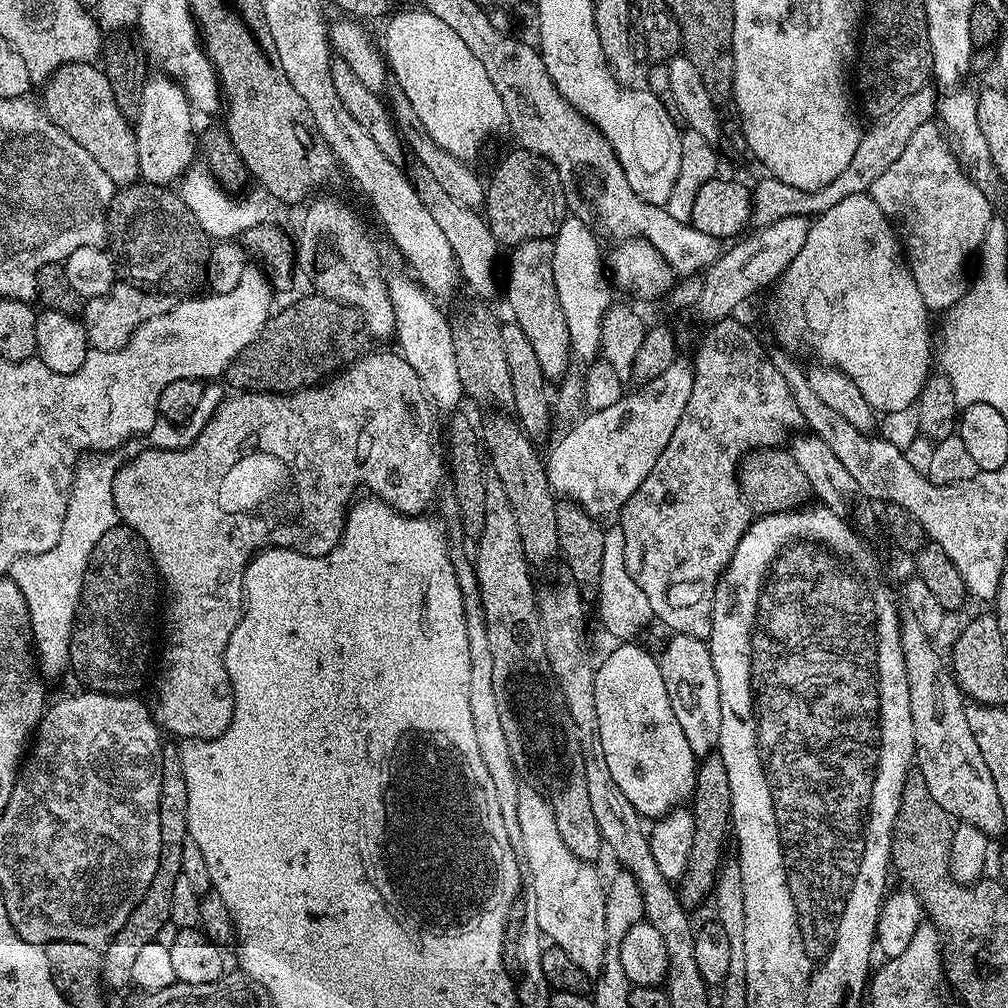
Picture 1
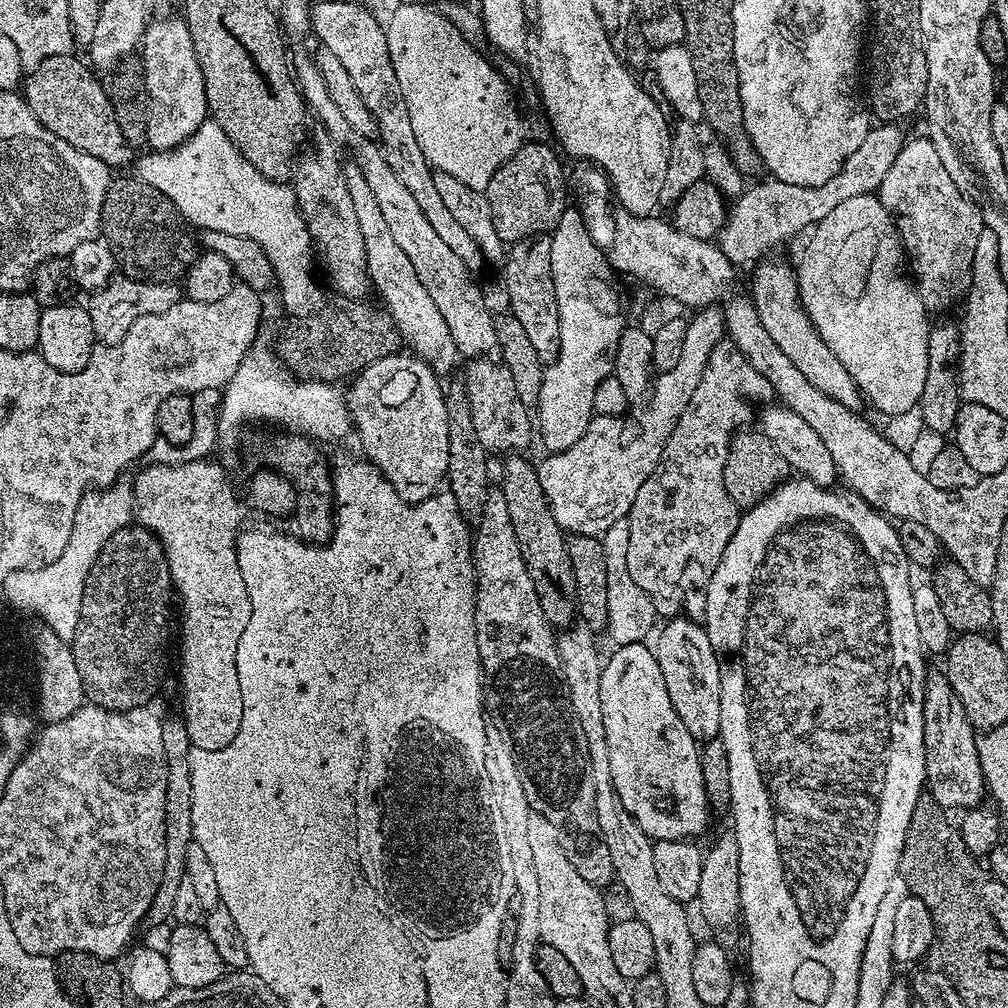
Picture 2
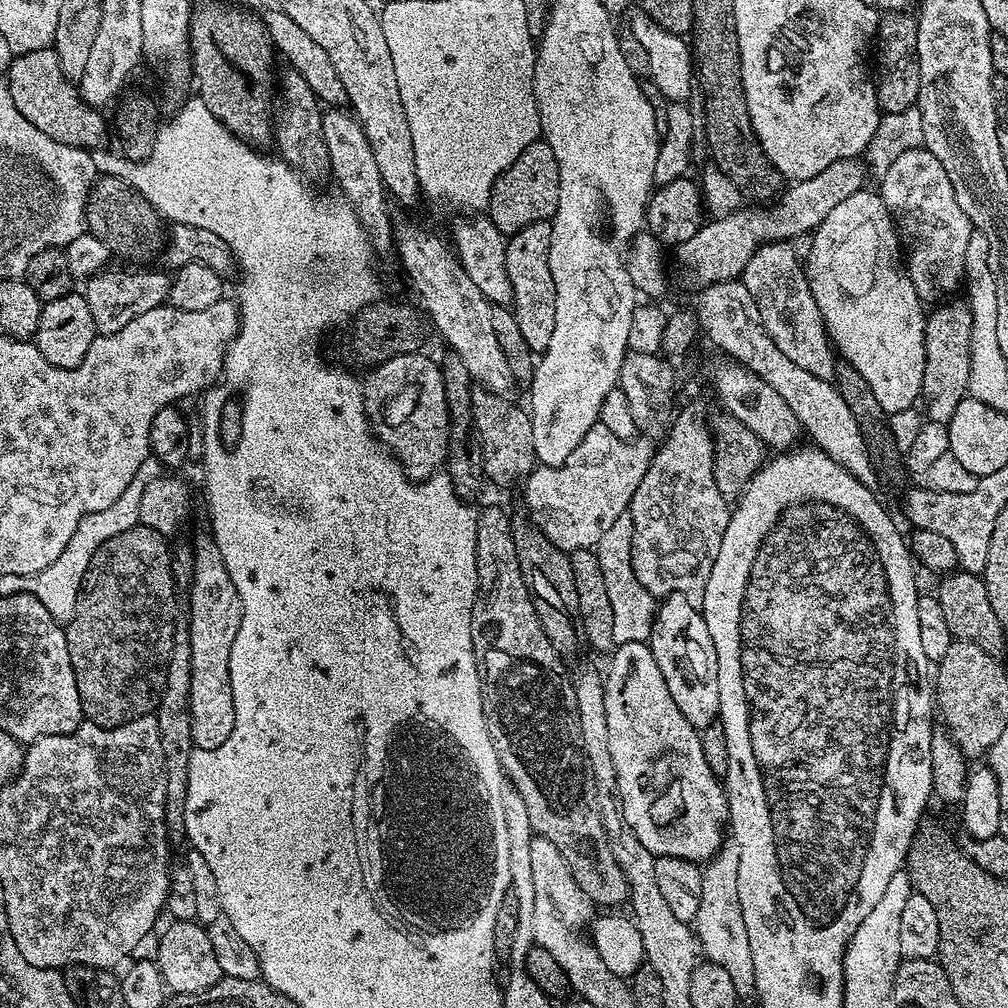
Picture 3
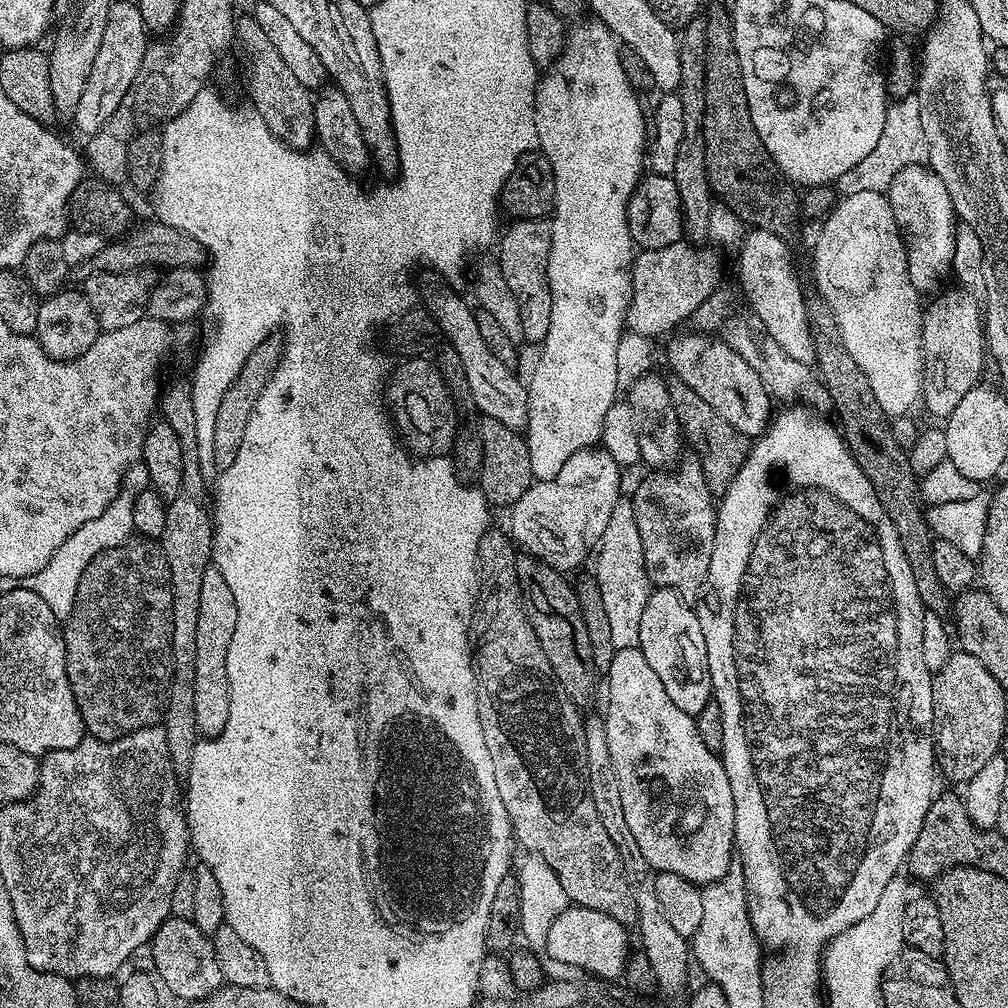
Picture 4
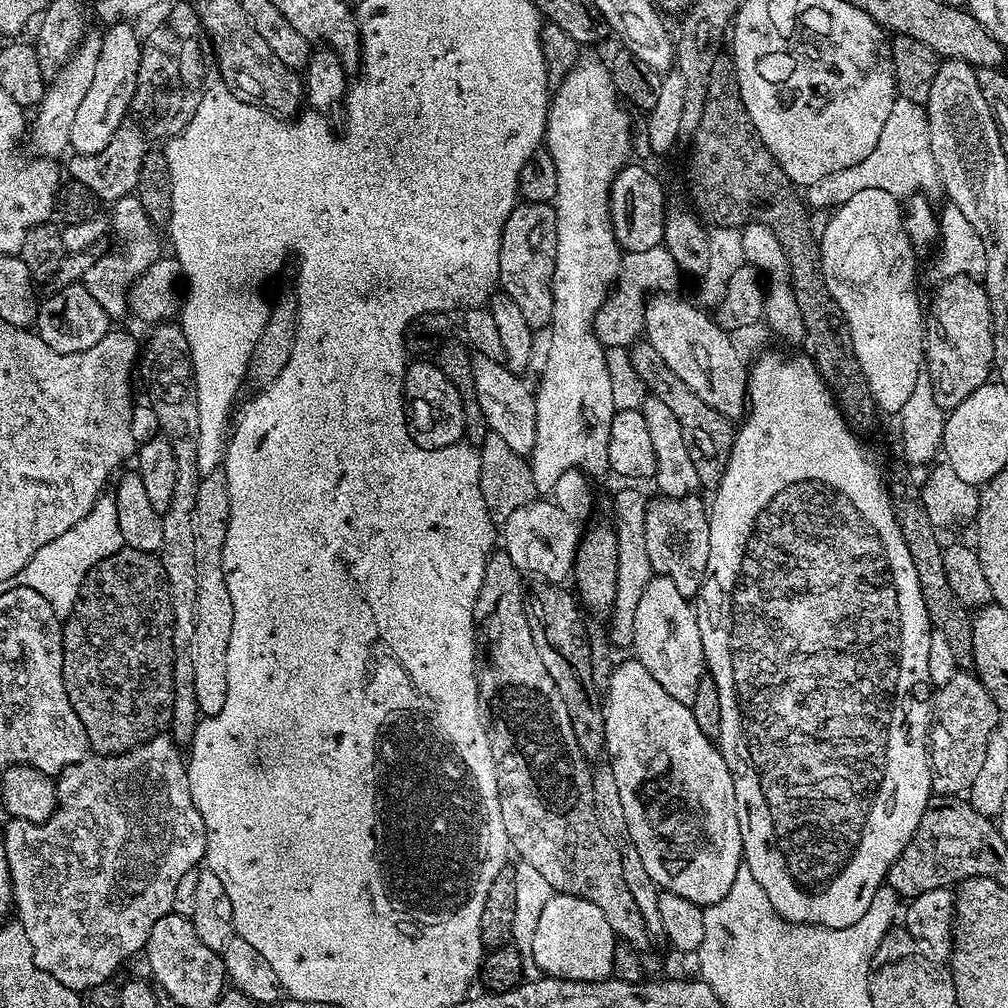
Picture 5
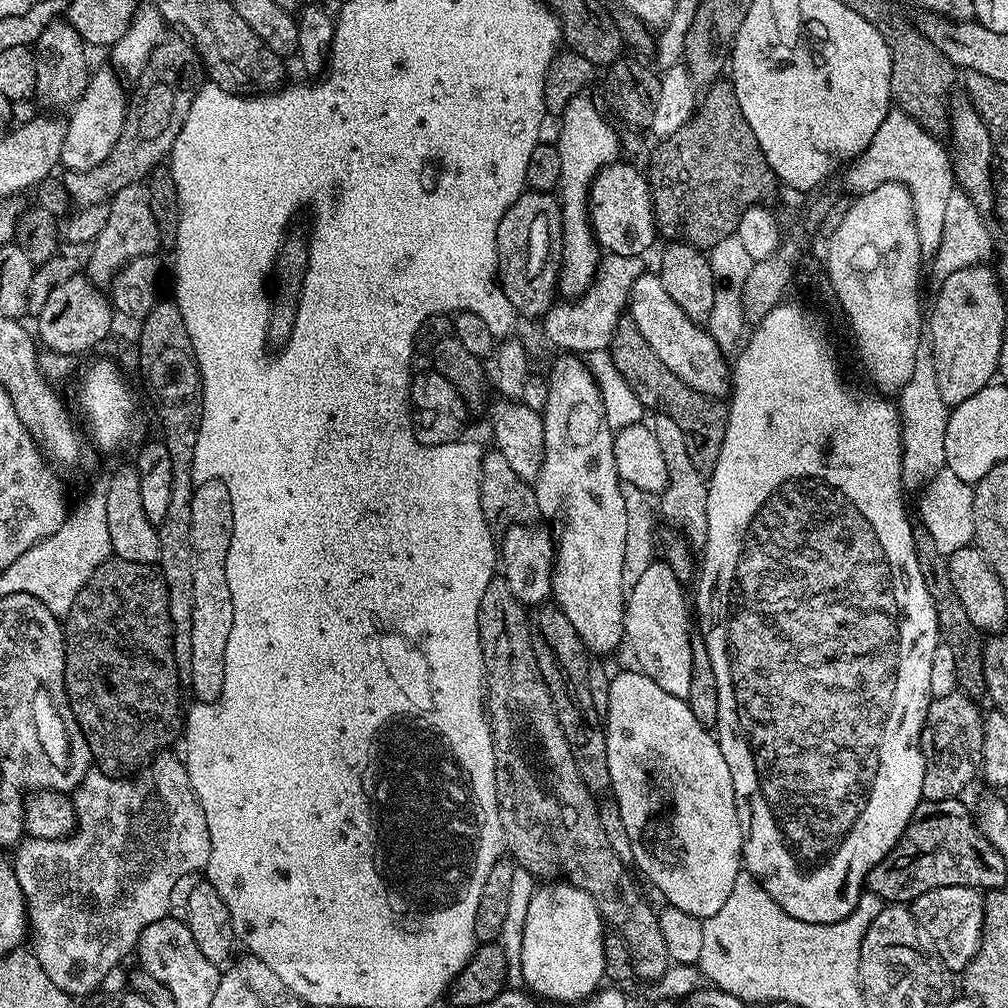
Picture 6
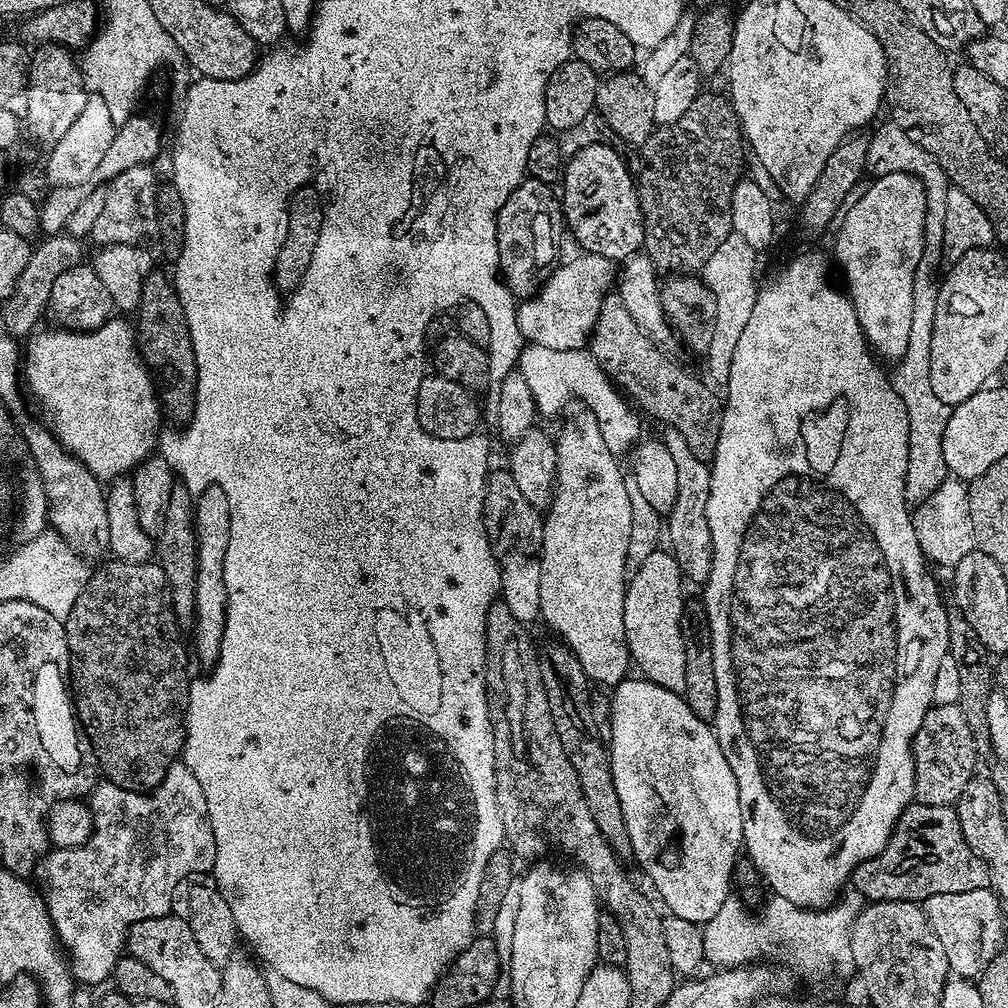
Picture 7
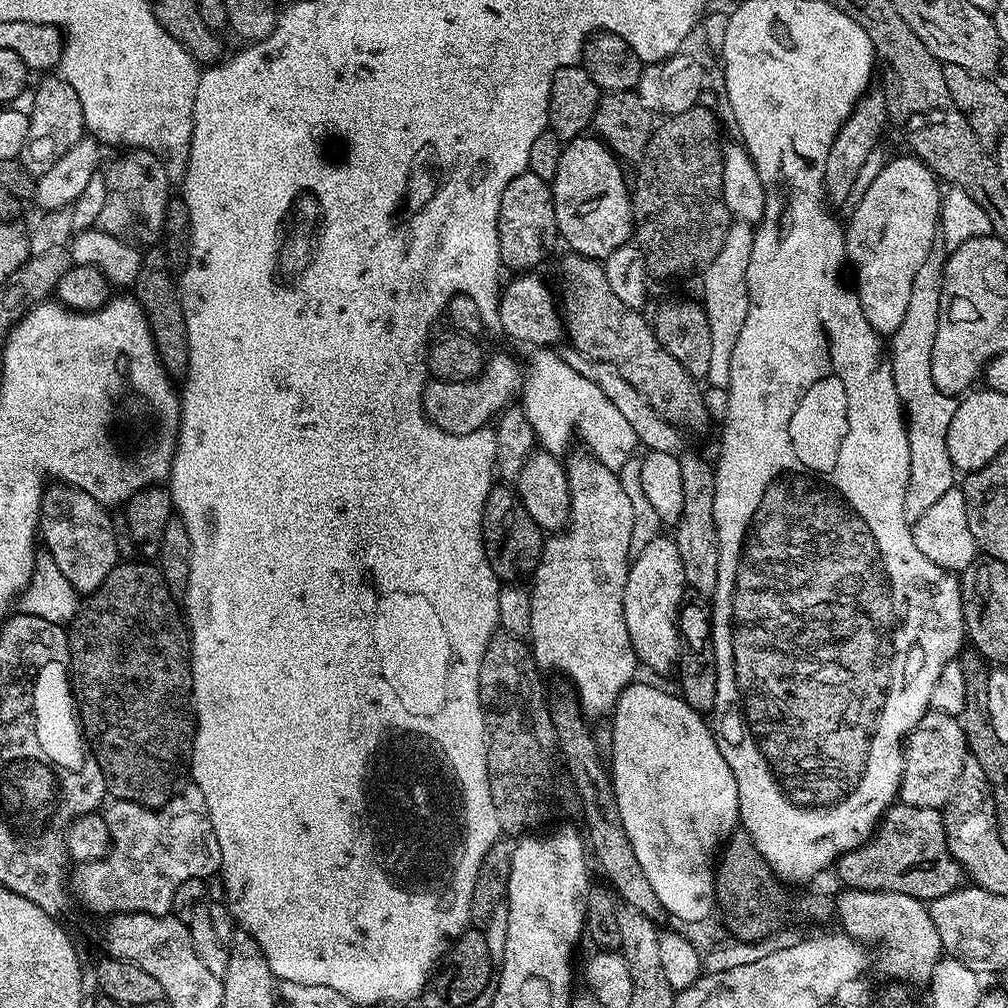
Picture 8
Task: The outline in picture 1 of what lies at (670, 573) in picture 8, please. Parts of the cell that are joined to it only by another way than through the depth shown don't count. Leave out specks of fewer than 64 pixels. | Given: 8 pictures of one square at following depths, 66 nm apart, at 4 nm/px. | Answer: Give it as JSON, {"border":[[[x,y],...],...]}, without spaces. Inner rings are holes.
{"border":[[[693,636],[671,637],[673,640],[664,648],[664,653],[659,653],[662,682],[666,682],[666,690],[670,694],[670,706],[674,706],[674,718],[678,718],[678,726],[682,726],[682,734],[686,734],[686,742],[690,742],[690,750],[697,758],[713,755],[714,749],[720,742],[720,691],[718,690],[718,674],[714,670],[712,649],[705,641]]]}

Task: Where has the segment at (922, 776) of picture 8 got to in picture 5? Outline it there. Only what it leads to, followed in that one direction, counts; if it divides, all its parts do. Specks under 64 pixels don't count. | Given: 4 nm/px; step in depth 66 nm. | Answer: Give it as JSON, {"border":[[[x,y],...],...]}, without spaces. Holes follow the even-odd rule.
{"border":[[[957,670],[946,686],[935,689],[932,697],[932,727],[928,734],[928,755],[932,765],[932,790],[937,796],[967,793],[982,761],[986,758],[986,742],[997,731],[1002,713],[987,692],[986,686],[968,670]]]}

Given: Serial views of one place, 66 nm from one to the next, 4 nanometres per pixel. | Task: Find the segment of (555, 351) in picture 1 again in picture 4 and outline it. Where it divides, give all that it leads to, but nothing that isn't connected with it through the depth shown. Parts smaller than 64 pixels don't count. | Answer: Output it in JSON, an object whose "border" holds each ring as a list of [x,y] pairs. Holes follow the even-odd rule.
{"border":[[[516,218],[508,229],[503,229],[498,240],[498,263],[522,314],[522,334],[527,343],[539,345],[550,330],[550,282],[548,281],[548,255],[552,249],[552,226],[544,218]]]}

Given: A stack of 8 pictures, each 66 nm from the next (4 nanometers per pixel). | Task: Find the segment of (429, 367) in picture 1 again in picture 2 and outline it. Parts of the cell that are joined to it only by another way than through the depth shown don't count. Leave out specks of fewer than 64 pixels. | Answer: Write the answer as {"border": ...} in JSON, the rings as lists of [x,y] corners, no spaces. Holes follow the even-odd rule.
{"border":[[[354,162],[343,165],[346,190],[350,190],[350,199],[354,202],[354,214],[358,217],[358,230],[362,230],[362,242],[366,246],[366,266],[368,276],[372,280],[375,295],[380,295],[379,303],[392,315],[392,321],[398,326],[401,341],[408,344],[413,353],[425,360],[437,374],[448,372],[458,361],[456,343],[450,334],[450,328],[442,319],[438,306],[434,306],[434,298],[426,291],[426,286],[418,282],[418,274],[414,274],[414,266],[410,258],[398,246],[392,237],[382,210],[374,199],[369,183],[362,175],[362,170]]]}

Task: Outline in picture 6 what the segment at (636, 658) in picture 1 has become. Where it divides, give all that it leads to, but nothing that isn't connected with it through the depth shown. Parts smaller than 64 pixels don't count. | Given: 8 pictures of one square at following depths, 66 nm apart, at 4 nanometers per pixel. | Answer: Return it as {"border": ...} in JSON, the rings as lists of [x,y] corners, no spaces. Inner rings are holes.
{"border":[[[631,670],[632,672],[615,673],[610,686],[610,702],[606,717],[606,758],[610,766],[612,786],[611,795],[614,797],[618,810],[622,814],[622,826],[626,826],[628,841],[632,847],[632,859],[635,867],[644,871],[644,876],[665,896],[667,903],[678,910],[686,910],[699,920],[709,920],[718,910],[722,910],[726,898],[730,897],[730,890],[734,890],[734,878],[742,871],[742,853],[744,851],[744,835],[740,829],[740,811],[736,808],[734,798],[734,782],[730,778],[730,766],[726,766],[726,758],[722,758],[720,741],[704,725],[694,718],[687,700],[674,698],[674,694],[666,694],[658,682],[654,682],[645,672]]]}

